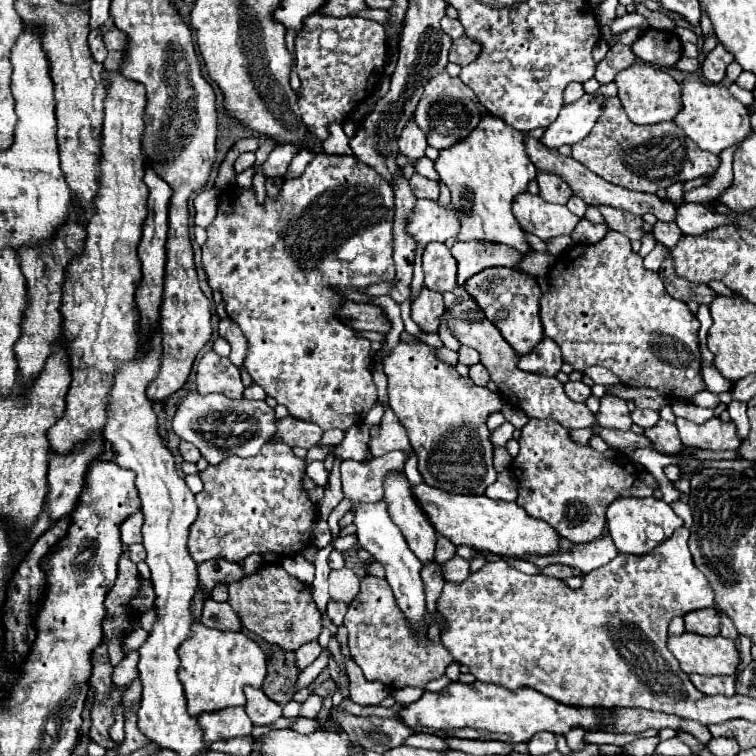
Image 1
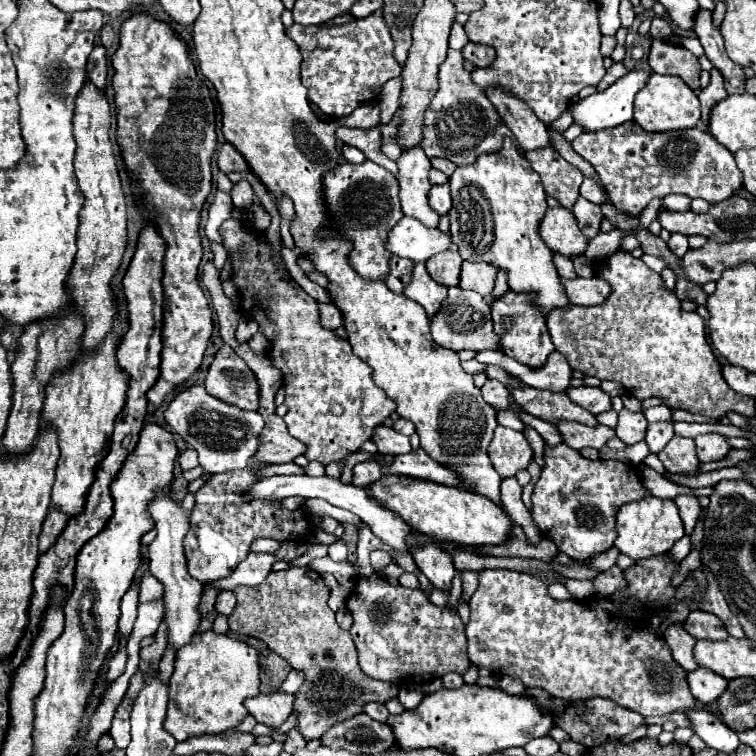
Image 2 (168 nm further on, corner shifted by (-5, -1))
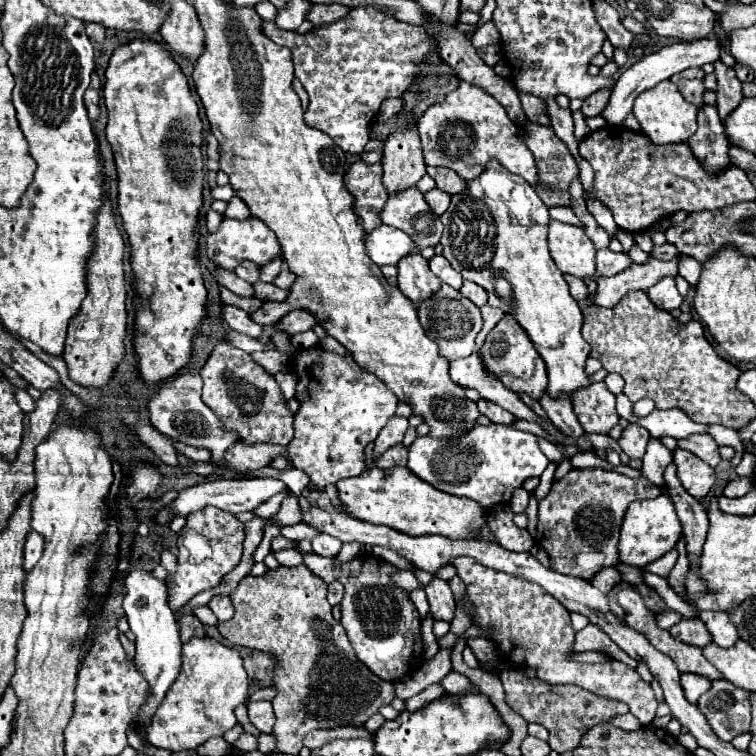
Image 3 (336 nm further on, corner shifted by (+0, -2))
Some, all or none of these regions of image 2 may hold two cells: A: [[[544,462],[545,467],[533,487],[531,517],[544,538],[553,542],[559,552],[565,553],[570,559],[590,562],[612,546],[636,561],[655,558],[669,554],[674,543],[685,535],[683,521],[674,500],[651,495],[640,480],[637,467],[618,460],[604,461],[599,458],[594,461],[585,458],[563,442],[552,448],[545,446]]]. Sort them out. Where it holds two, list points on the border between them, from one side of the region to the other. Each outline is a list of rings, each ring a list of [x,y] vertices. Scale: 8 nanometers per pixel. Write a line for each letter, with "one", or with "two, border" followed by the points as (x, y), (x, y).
A: two, border (649, 494), (624, 504), (617, 511), (614, 545)

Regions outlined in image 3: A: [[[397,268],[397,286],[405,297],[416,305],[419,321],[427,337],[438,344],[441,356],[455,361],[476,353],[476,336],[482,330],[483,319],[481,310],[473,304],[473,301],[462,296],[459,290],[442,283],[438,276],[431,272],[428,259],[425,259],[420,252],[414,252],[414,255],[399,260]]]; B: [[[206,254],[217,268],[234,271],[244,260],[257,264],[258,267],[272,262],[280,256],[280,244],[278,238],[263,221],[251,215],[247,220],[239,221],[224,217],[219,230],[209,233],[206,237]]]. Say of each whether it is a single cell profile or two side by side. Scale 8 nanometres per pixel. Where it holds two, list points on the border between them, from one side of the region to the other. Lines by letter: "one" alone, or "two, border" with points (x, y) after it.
A: two, border (441, 282), (438, 289), (432, 295), (416, 305)
B: one

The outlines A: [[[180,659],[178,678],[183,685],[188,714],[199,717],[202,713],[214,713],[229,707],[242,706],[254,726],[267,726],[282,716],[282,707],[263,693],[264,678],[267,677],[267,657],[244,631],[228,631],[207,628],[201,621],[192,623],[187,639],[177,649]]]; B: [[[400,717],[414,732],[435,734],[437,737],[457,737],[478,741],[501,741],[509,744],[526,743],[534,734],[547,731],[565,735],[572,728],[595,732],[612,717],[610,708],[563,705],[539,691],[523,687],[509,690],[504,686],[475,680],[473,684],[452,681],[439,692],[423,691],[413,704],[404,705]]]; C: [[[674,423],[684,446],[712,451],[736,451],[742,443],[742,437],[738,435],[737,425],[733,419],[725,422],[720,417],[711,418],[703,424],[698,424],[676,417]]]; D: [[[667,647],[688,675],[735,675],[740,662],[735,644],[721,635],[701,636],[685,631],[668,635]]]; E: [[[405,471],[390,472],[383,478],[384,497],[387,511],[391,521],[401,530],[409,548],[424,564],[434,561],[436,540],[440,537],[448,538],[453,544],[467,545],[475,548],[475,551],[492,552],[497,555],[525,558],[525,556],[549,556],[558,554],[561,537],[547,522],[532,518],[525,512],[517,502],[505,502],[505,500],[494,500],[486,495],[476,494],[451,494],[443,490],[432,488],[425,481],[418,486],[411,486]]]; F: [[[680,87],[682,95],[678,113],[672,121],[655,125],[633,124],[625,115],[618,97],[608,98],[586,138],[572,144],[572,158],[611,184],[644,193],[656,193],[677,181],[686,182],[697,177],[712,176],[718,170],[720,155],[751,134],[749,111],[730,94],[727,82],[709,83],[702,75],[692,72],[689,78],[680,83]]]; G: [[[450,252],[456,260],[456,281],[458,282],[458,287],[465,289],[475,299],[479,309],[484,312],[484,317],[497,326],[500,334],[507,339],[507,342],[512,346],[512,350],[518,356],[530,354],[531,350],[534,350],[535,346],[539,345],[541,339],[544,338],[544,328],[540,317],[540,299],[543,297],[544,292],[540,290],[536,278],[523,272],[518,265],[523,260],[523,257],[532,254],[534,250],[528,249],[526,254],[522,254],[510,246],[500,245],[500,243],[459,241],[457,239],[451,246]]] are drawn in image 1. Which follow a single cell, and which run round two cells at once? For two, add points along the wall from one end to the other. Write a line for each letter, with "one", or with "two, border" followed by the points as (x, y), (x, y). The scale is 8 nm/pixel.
A: two, border (261, 689), (248, 685), (243, 690), (245, 697), (244, 706)
B: one
C: one
D: one
E: two, border (414, 486), (412, 488), (414, 498), (439, 535)
F: two, border (671, 121), (698, 147), (719, 155)
G: two, border (517, 267), (490, 266), (474, 273), (462, 287)

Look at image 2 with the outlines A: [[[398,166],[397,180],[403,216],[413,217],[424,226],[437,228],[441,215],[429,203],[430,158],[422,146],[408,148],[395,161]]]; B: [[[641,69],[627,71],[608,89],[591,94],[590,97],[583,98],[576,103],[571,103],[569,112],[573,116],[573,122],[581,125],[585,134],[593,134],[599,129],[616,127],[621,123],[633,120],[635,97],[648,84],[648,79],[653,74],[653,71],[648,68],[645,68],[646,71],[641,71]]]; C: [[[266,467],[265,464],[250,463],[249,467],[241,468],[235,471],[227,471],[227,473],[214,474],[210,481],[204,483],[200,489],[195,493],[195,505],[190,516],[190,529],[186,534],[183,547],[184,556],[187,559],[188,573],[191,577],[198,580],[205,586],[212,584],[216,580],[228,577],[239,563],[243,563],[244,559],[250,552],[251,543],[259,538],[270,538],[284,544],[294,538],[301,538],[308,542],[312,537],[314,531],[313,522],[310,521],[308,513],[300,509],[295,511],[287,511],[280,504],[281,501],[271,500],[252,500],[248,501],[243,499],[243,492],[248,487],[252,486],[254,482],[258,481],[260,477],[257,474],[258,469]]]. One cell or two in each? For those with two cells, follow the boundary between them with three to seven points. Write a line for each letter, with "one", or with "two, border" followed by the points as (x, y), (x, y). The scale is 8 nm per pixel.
A: one
B: one
C: one

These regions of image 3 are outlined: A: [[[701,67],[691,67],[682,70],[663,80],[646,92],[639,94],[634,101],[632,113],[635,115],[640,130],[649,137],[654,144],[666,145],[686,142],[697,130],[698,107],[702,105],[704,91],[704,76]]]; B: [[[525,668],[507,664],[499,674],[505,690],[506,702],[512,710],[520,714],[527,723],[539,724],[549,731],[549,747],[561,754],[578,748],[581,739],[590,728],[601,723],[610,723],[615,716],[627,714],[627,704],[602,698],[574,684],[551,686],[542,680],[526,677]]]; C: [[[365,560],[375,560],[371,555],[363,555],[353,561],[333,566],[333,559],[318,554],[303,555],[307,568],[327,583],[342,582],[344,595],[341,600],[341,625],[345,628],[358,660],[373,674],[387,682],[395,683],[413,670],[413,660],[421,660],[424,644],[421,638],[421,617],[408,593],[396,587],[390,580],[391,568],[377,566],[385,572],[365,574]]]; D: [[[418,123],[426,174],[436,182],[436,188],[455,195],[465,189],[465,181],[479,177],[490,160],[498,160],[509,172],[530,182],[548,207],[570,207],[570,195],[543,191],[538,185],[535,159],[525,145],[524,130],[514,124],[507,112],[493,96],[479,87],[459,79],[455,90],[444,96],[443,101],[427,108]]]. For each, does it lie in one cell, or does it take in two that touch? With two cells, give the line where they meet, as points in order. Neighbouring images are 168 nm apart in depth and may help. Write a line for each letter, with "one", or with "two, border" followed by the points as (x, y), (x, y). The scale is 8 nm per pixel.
A: two, border (670, 79), (688, 101), (698, 106)
B: one
C: one
D: two, border (426, 166), (443, 165), (449, 167), (465, 180)

